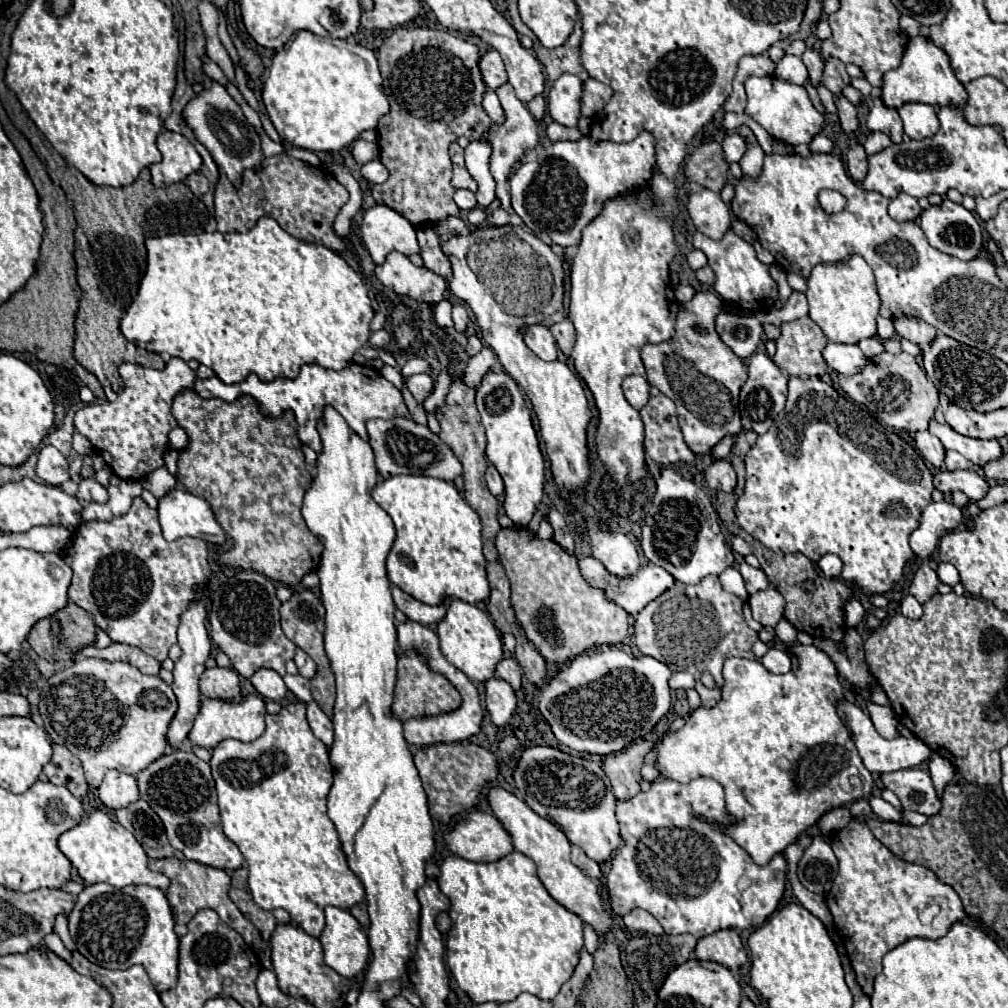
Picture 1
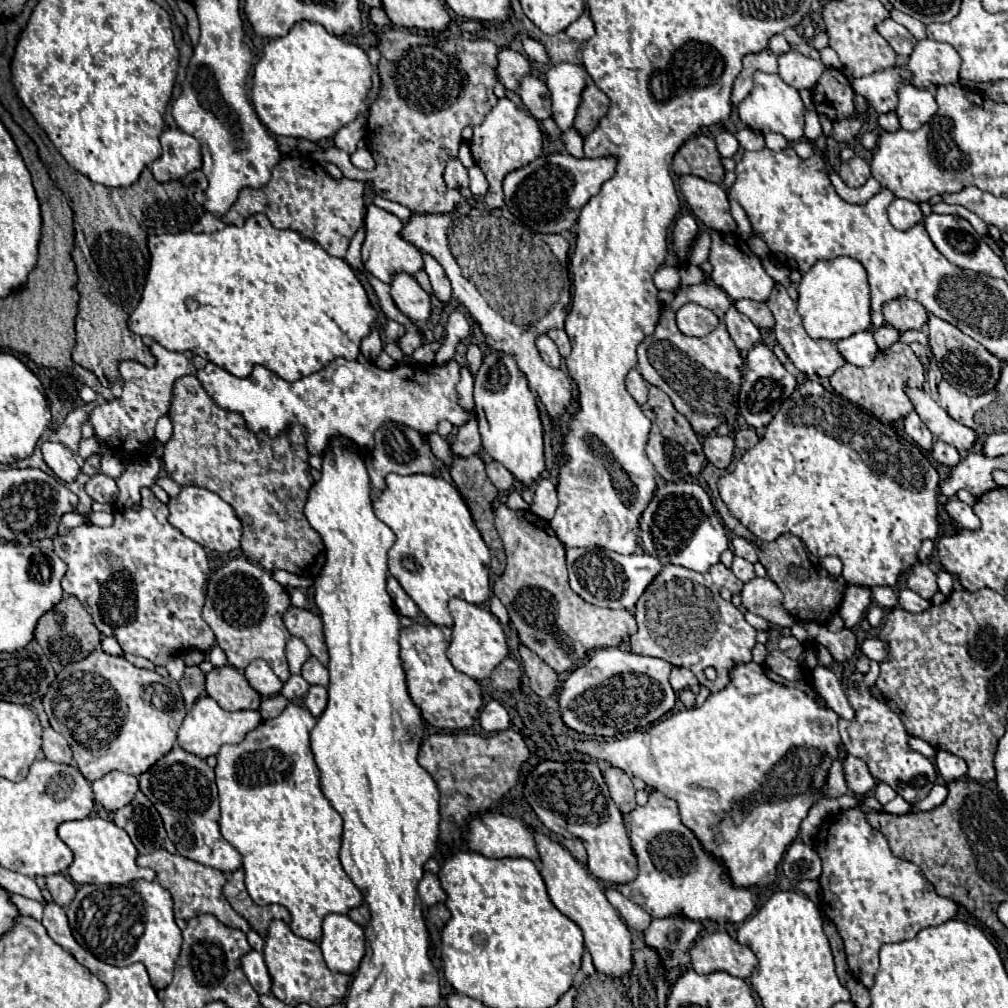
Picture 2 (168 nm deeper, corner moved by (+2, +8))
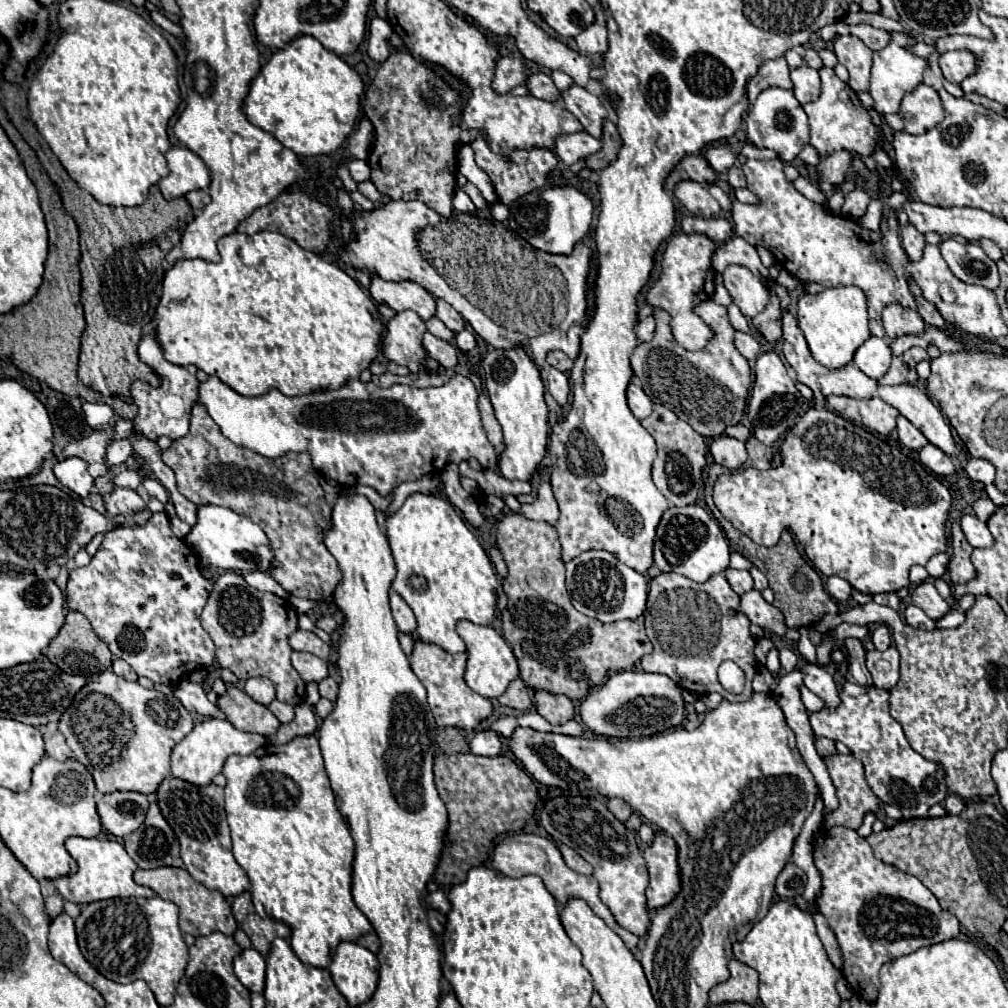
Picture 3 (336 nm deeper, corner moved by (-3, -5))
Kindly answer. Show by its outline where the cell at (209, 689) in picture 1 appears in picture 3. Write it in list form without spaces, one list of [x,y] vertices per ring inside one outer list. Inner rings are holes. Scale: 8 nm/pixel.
[[[229,687],[227,693],[219,697],[217,705],[227,715],[227,721],[233,723],[239,731],[271,737],[281,725],[279,719],[265,705],[253,701],[245,691],[237,687]]]

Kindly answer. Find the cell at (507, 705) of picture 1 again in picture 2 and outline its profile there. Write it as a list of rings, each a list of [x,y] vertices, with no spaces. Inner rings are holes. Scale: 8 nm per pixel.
[[[492,700],[490,704],[486,704],[486,708],[480,714],[480,724],[486,732],[500,732],[510,728],[510,716],[506,712],[506,708],[498,702]]]

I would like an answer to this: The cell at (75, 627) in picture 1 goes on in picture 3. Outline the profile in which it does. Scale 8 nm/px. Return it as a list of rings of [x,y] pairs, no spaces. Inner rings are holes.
[[[69,611],[67,613],[65,625],[61,627],[57,637],[47,647],[47,657],[59,669],[63,669],[65,673],[75,673],[75,675],[97,675],[97,673],[103,673],[105,669],[111,667],[111,659],[113,659],[109,647],[93,633],[87,617],[83,613],[77,613],[77,611]]]

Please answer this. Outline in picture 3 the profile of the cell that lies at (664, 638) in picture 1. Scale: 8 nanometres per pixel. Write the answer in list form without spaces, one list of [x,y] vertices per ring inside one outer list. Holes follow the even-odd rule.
[[[661,573],[649,583],[645,613],[647,637],[655,651],[641,659],[641,667],[649,673],[663,673],[679,687],[697,695],[717,691],[727,701],[749,701],[753,695],[751,681],[757,671],[753,655],[755,639],[749,633],[749,625],[751,621],[739,611],[739,595],[731,589],[723,573],[711,575],[705,583],[695,583],[677,573]],[[721,661],[735,661],[743,669],[747,683],[741,695],[727,693],[717,681],[717,667]]]

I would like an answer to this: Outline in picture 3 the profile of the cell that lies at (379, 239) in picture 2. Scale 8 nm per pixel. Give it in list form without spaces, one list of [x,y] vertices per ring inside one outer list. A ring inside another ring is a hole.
[[[371,277],[369,293],[377,303],[387,305],[397,313],[415,311],[423,321],[429,321],[431,317],[435,317],[435,311],[437,311],[435,299],[431,297],[431,293],[413,281],[393,283],[393,281],[383,281],[379,277]]]

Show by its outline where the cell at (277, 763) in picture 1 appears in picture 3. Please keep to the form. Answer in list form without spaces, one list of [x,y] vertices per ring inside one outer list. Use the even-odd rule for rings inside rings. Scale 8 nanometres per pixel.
[[[295,737],[293,741],[289,741],[287,745],[271,745],[271,747],[261,747],[259,751],[241,757],[241,755],[231,755],[225,765],[223,765],[223,775],[227,779],[225,785],[225,813],[227,813],[227,821],[231,827],[231,839],[233,839],[233,855],[235,861],[243,867],[243,871],[247,873],[249,881],[251,881],[251,895],[253,895],[253,905],[259,917],[269,917],[269,919],[277,919],[283,921],[289,929],[291,929],[291,947],[295,951],[295,955],[299,957],[301,963],[317,967],[317,969],[327,969],[331,965],[333,959],[333,949],[337,949],[337,945],[341,941],[357,941],[361,935],[371,931],[371,923],[369,919],[357,909],[353,895],[351,895],[351,869],[353,869],[353,857],[355,857],[355,843],[351,839],[349,827],[343,819],[343,815],[339,813],[337,805],[335,805],[335,795],[329,787],[329,779],[323,767],[323,757],[319,751],[319,743],[315,737]]]

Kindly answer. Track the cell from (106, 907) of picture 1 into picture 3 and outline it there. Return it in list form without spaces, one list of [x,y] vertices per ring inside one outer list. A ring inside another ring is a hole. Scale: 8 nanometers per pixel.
[[[127,897],[89,903],[75,919],[81,953],[101,975],[115,983],[143,979],[153,991],[157,1003],[167,1007],[173,1003],[175,987],[183,977],[189,959],[177,917],[177,905],[159,897]]]

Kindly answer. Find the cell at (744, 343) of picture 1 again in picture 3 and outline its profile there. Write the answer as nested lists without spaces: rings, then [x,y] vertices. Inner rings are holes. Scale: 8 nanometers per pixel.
[[[735,333],[735,347],[747,361],[755,361],[759,355],[759,343],[755,337],[749,337],[745,333]]]

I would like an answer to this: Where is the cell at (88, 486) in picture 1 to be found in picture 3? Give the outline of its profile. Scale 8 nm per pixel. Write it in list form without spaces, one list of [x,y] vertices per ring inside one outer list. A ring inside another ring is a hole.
[[[115,487],[115,491],[111,493],[105,509],[109,515],[133,515],[133,513],[141,513],[147,507],[145,499],[127,487]]]

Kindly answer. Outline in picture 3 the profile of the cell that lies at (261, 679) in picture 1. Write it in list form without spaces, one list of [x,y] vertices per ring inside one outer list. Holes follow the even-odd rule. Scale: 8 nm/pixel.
[[[255,677],[245,681],[245,693],[261,705],[269,705],[275,699],[275,687],[265,677]]]

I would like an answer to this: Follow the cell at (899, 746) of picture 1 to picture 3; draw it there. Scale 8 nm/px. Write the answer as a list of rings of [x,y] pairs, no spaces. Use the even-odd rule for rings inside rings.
[[[803,663],[799,665],[799,671],[803,673],[803,685],[819,695],[827,707],[839,705],[839,691],[833,683],[833,677],[823,667],[819,667],[817,663]]]

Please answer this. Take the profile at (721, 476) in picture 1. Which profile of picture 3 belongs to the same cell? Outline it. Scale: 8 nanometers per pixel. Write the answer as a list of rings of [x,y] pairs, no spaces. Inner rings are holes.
[[[721,435],[717,439],[713,439],[711,447],[709,447],[713,459],[727,467],[727,469],[739,469],[743,467],[743,463],[747,461],[747,451],[745,451],[745,443],[729,437],[729,435]]]

